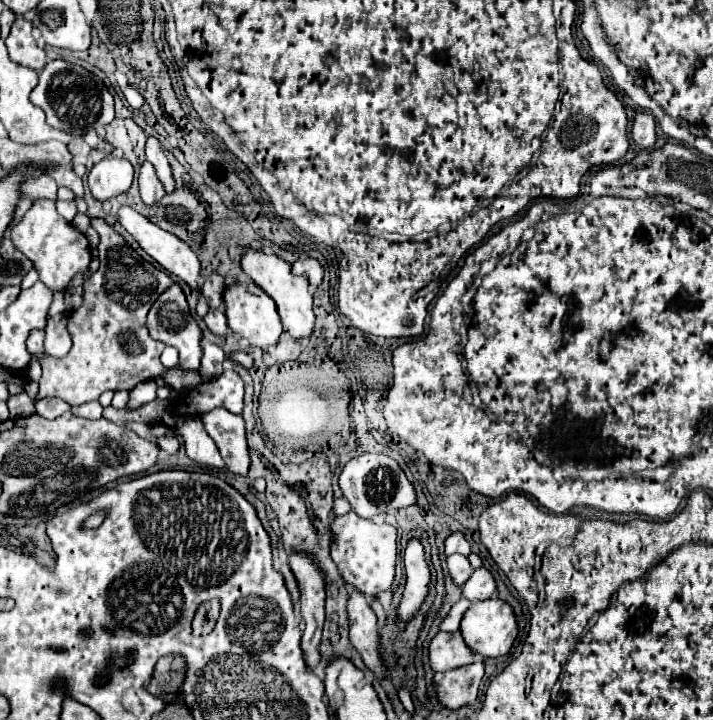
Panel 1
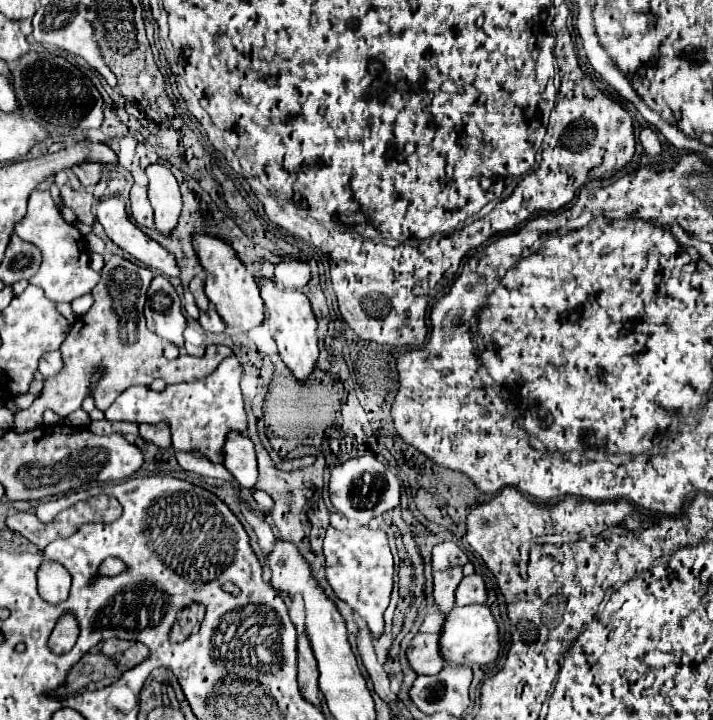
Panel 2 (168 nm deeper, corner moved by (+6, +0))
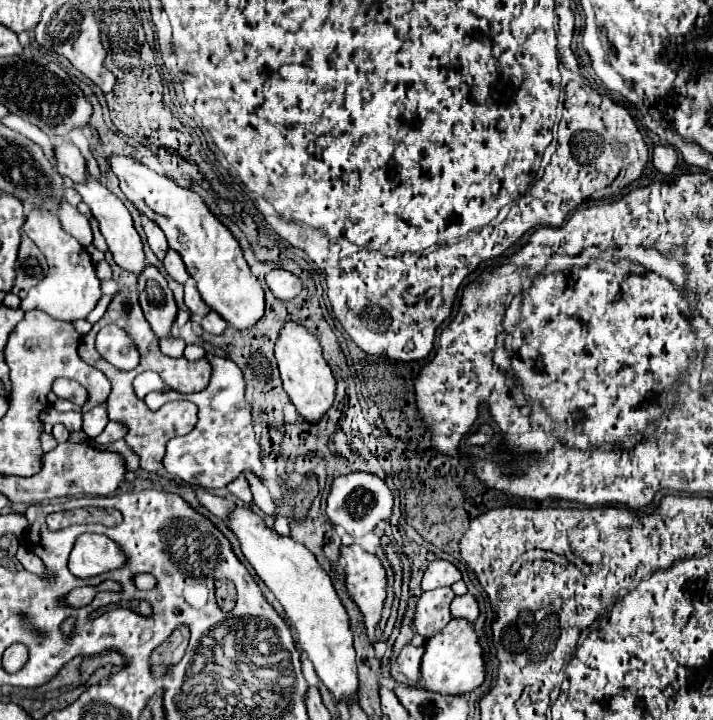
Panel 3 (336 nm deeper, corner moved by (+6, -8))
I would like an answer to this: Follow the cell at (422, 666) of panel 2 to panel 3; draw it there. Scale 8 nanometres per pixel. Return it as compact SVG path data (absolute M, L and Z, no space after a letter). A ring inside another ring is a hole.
M412 644L404 646L400 656L398 656L398 666L400 666L400 672L410 680L410 682L418 682L420 680L420 660L422 660L422 654L424 654L424 648L416 648Z

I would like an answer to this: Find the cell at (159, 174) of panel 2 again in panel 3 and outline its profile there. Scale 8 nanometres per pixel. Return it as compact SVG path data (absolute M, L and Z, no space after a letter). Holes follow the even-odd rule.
M168 248L168 256L162 260L162 264L164 264L166 272L168 272L176 282L186 284L186 280L188 280L188 272L186 272L186 266L184 266L184 262L180 260L180 254L178 254L176 250Z

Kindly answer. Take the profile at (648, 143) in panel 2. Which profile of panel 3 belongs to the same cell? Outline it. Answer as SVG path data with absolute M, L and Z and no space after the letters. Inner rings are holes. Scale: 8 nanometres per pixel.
M656 146L652 152L652 164L658 172L670 174L676 166L676 150L672 146Z

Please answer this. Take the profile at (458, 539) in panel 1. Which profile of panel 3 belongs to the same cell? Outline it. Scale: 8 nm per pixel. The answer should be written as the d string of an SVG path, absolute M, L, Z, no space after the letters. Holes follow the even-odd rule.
M434 560L428 564L424 578L422 578L422 590L434 590L440 586L452 586L462 578L460 570L448 562L448 560Z

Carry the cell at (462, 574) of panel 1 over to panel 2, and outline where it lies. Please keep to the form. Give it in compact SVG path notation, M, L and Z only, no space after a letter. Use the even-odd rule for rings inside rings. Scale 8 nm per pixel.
M452 568L448 572L434 574L434 604L442 616L454 608L454 590L462 580L462 568Z

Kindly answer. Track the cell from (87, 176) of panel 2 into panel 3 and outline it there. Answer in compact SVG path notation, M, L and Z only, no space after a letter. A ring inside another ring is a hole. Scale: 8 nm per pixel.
M62 142L56 146L56 168L62 176L68 176L74 184L82 184L88 174L84 156L70 142Z

